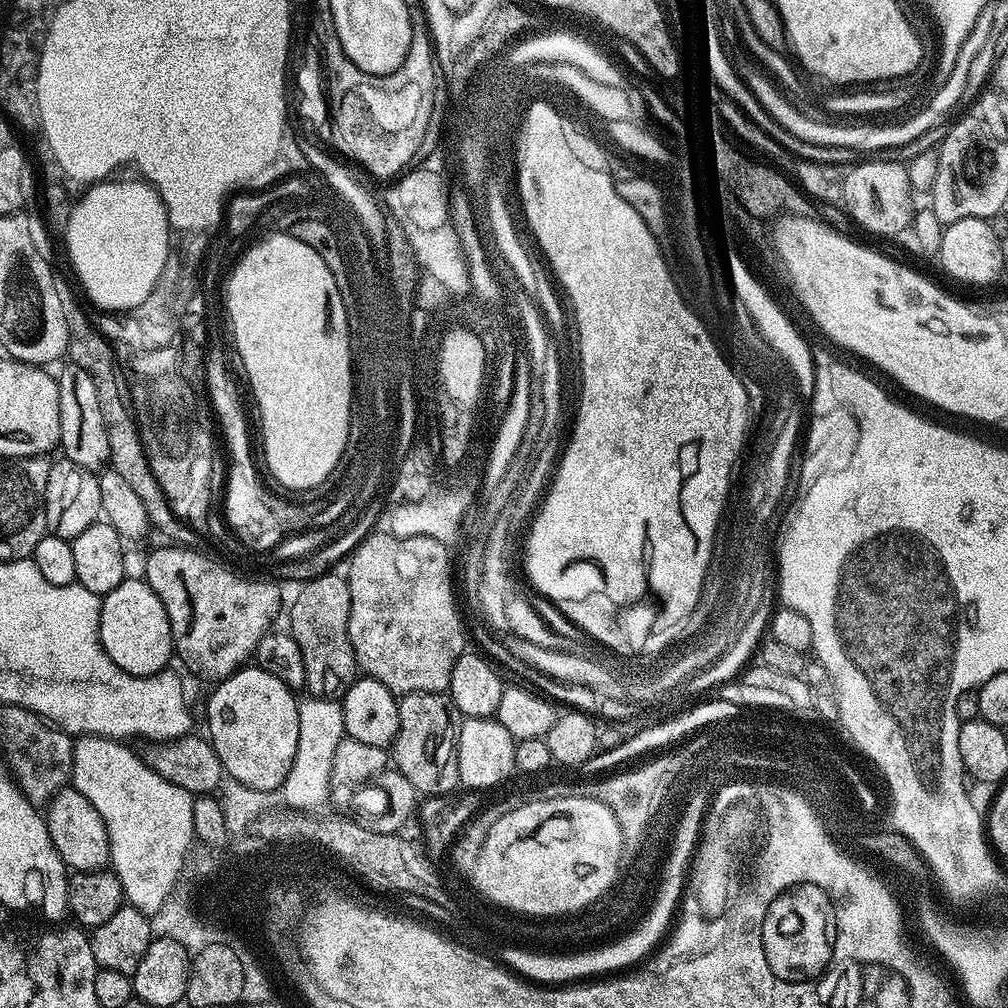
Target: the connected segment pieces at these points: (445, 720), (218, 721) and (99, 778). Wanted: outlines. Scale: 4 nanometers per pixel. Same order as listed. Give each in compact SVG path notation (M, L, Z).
M411 692L398 700L398 734L396 743L391 745L390 756L394 761L395 771L401 772L416 788L417 793L424 796L447 796L457 791L460 784L458 774L458 734L462 723L461 714L456 709L452 697L442 692Z
M258 666L241 667L213 688L206 736L220 759L221 769L254 791L277 791L296 760L300 733L297 693Z
M82 736L72 745L72 779L71 787L77 788L102 814L102 822L108 835L108 855L111 871L120 879L125 901L140 912L153 910L160 895L163 895L164 883L174 874L181 851L188 852L194 844L192 823L194 810L193 793L182 786L174 786L174 782L166 782L154 770L150 770L139 755L136 756L127 748L127 743L113 740L107 736Z

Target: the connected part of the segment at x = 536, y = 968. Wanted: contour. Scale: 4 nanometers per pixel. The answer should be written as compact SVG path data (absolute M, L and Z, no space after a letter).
M652 912L652 916L647 918L647 923L644 923L635 935L628 936L623 943L615 944L615 947L604 948L603 951L592 952L591 955L572 956L572 960L536 960L536 950L530 956L520 956L520 952L508 952L508 960L516 964L512 972L518 968L524 968L524 974L532 972L532 982L539 982L544 986L564 986L568 984L564 976L569 976L572 982L580 982L585 978L600 978L605 974L616 974L639 965L660 944L656 936L665 939L660 928L669 931L669 927L664 925L664 912Z

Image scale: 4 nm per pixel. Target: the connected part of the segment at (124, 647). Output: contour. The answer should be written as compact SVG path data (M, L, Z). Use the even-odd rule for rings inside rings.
M126 578L118 587L110 590L108 595L103 597L100 605L100 641L106 654L110 654L110 658L114 658L118 667L135 676L154 676L169 667L168 659L173 659L174 656L170 618L158 598L158 594L154 594L154 590L149 586L147 580Z

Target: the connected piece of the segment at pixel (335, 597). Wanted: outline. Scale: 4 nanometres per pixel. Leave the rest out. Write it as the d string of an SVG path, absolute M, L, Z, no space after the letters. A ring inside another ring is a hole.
M329 570L323 576L303 581L299 585L292 609L288 612L290 635L302 650L302 662L306 666L304 683L307 691L318 700L340 700L358 678L355 659L345 656L352 651L350 642L350 589L340 583L340 574Z

